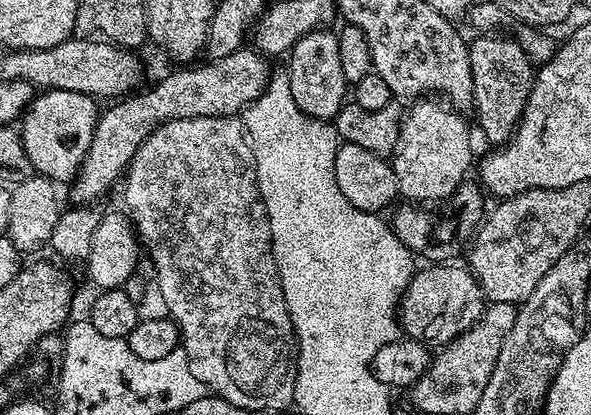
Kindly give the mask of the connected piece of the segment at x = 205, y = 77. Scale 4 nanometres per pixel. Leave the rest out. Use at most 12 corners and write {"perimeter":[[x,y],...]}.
{"perimeter":[[250,47],[178,67],[101,110],[69,186],[98,203],[153,129],[241,114],[271,62]]}

